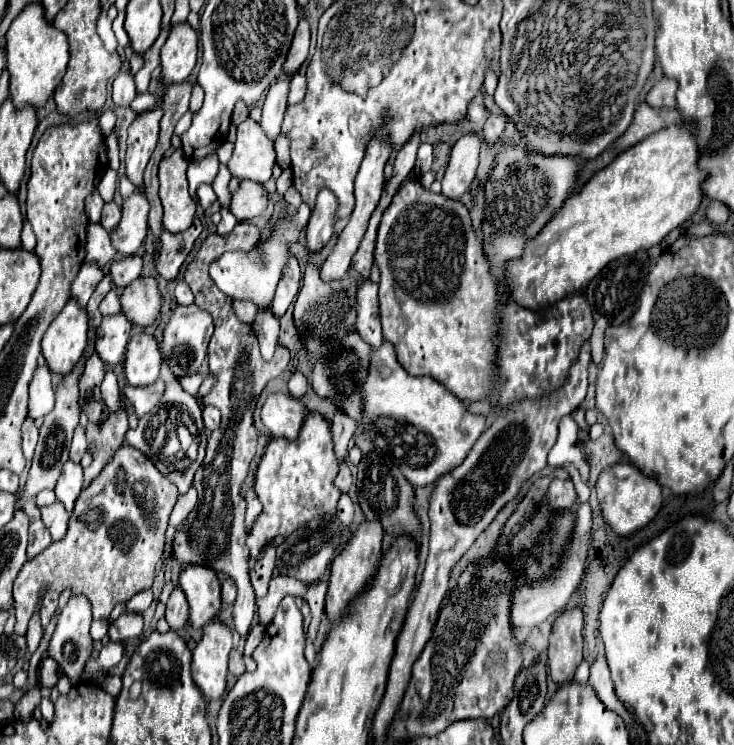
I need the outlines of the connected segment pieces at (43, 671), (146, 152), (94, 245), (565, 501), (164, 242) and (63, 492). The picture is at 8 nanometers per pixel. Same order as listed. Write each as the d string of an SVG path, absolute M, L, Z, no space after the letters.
M44 658L38 666L38 680L42 687L53 688L57 685L60 678L60 668L54 660Z
M156 106L140 116L128 128L128 148L126 148L126 176L132 184L144 190L144 170L158 144L158 116L162 108Z
M100 224L88 226L88 242L86 242L86 262L94 262L104 268L110 260L114 260L114 248L110 248L110 236Z
M554 480L548 488L550 508L574 508L576 506L576 490L572 480Z
M194 220L194 224L182 234L172 234L166 230L160 234L160 238L156 242L156 246L160 246L160 248L154 258L154 264L156 264L158 274L164 280L174 280L178 276L178 270L184 264L186 256L190 254L200 232L202 232L202 224L198 220Z
M68 460L62 468L62 476L58 478L58 484L56 484L56 496L66 506L66 510L72 512L74 502L80 492L82 492L82 466Z

